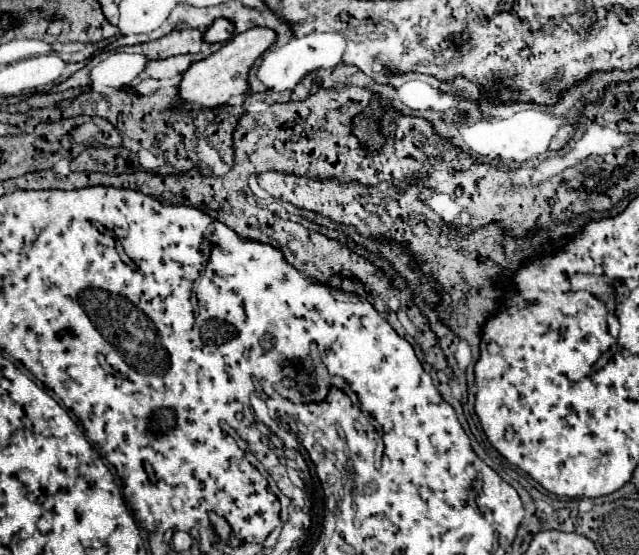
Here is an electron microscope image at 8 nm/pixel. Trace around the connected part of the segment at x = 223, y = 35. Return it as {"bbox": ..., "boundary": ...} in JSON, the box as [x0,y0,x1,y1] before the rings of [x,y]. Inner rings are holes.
{"bbox":[203,18,235,44],"boundary":[[[219,18],[211,24],[211,28],[205,30],[203,34],[203,40],[209,42],[209,44],[215,44],[215,42],[227,42],[231,36],[233,36],[233,30],[235,26],[231,26],[231,22],[227,22],[225,18]]]}

